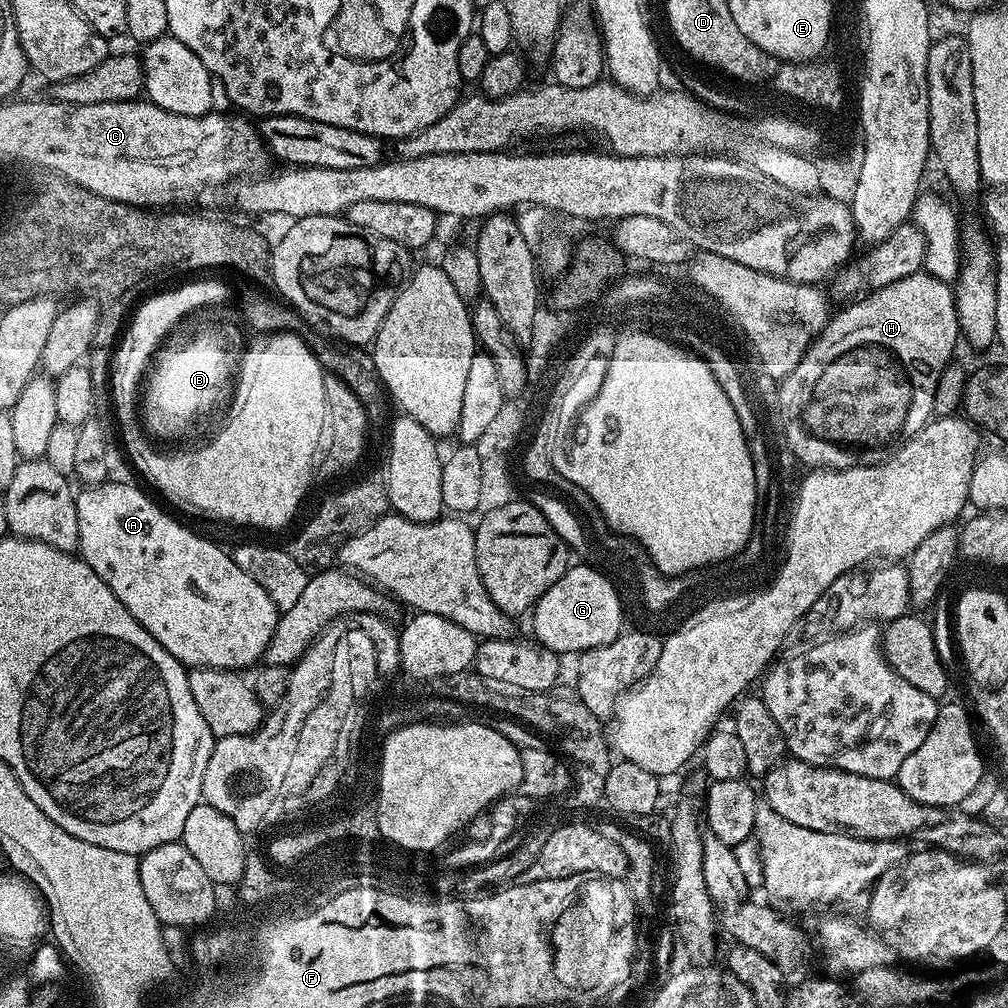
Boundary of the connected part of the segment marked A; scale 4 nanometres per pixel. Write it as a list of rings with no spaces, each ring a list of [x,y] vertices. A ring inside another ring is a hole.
[[[109,482],[103,484],[94,484],[85,487],[84,492],[77,491],[76,497],[76,513],[78,514],[78,538],[80,546],[79,555],[94,570],[94,574],[98,574],[98,578],[102,578],[102,582],[106,582],[106,586],[110,586],[110,590],[114,590],[114,594],[122,602],[122,606],[126,606],[126,610],[130,610],[130,614],[147,632],[164,647],[173,658],[180,661],[181,664],[189,669],[193,668],[227,668],[229,670],[245,670],[252,663],[259,661],[267,650],[271,636],[275,632],[276,621],[278,619],[278,609],[276,603],[270,598],[270,594],[266,594],[266,590],[262,590],[262,586],[258,586],[258,582],[254,582],[254,578],[250,578],[250,574],[246,574],[246,570],[242,570],[232,561],[231,555],[227,551],[223,552],[216,544],[211,544],[208,540],[203,540],[196,532],[191,532],[184,524],[179,524],[172,516],[167,516],[142,489],[138,488],[135,483],[130,485],[116,485]]]

